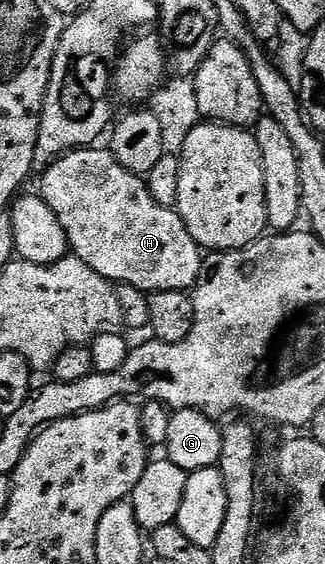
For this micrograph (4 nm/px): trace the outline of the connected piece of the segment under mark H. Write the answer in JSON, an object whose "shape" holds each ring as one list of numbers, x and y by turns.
{"shape":[[99,149,70,150,42,173,41,196,49,204,49,208,53,208,57,220,61,220,70,253,112,284,131,285,144,292,190,291,203,269,204,255,201,248,193,240,193,236,189,236,178,213,172,207,162,206,157,204,157,200,153,200,146,181,140,175,125,169,110,149]]}

